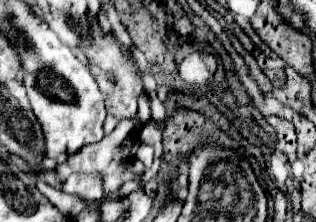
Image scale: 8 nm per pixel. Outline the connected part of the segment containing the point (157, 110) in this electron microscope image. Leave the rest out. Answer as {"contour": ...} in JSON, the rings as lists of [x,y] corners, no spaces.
{"contour":[[[150,94],[150,106],[152,106],[152,120],[156,120],[160,126],[164,126],[164,118],[166,118],[166,110],[162,106],[162,102],[158,102],[152,94]]]}

